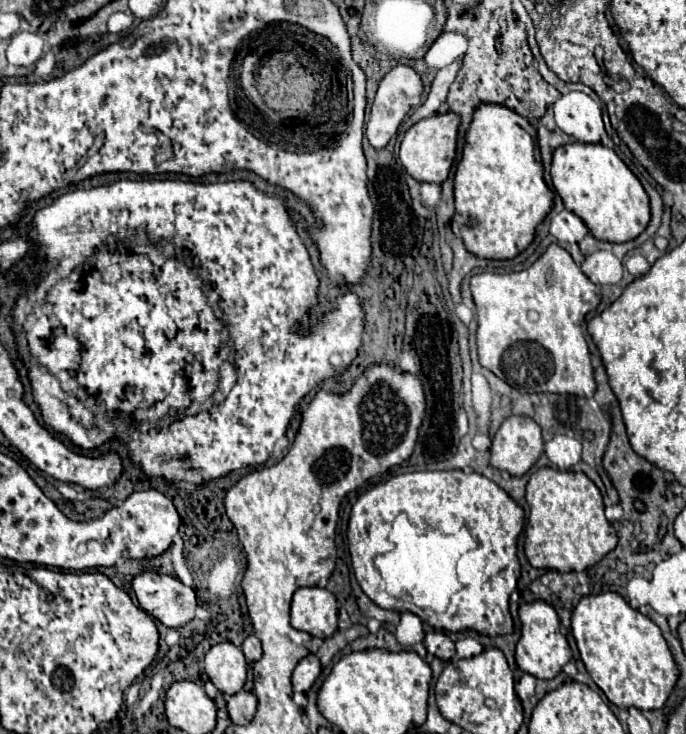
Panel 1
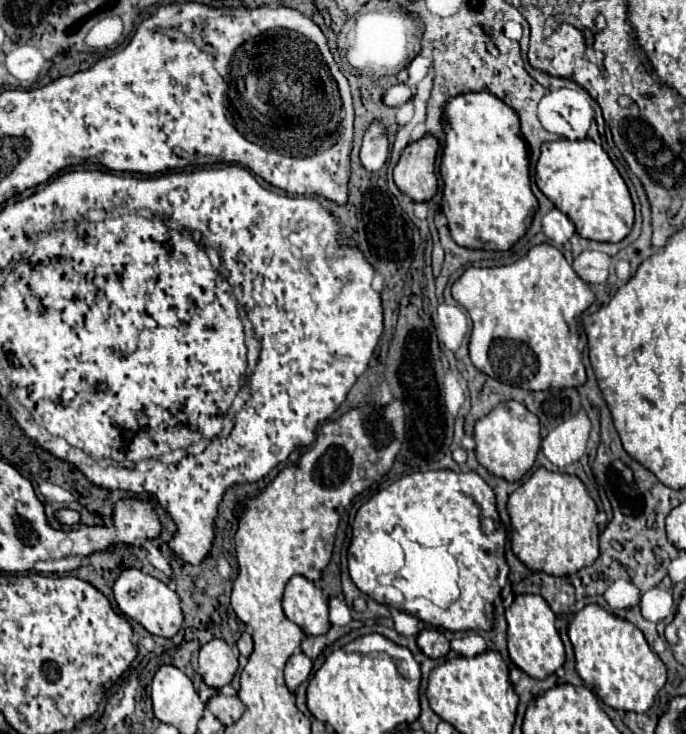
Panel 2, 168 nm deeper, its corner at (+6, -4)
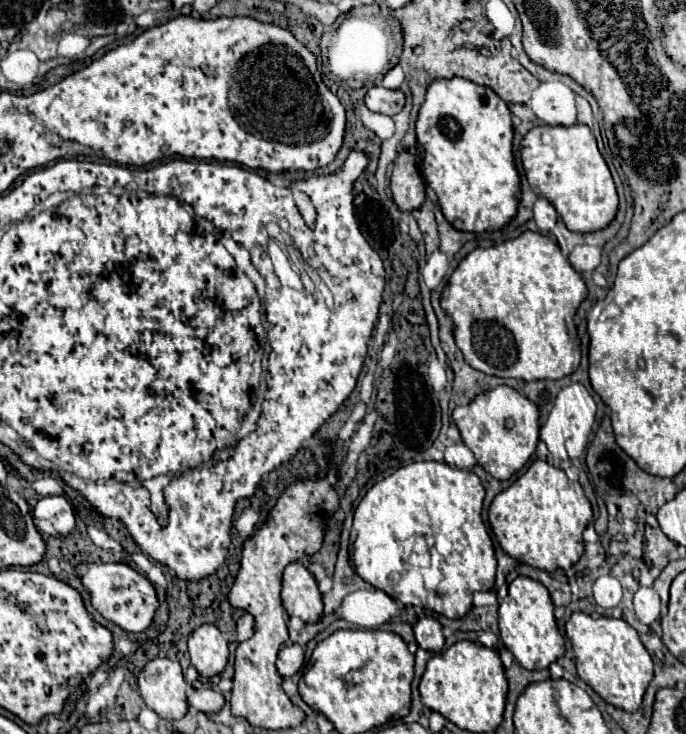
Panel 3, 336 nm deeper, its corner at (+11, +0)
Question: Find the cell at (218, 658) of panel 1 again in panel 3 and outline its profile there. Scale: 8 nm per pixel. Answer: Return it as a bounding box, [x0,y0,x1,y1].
[189,624,229,676]

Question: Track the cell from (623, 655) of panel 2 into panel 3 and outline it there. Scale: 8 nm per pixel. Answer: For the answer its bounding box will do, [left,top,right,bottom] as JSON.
[565,612,653,712]

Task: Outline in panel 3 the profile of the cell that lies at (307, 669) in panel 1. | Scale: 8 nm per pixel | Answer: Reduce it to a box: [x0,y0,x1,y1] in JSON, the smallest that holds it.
[277,644,305,678]

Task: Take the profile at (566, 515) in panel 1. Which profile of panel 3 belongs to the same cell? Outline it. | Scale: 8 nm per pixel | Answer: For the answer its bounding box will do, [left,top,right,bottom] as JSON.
[489,460,593,572]

